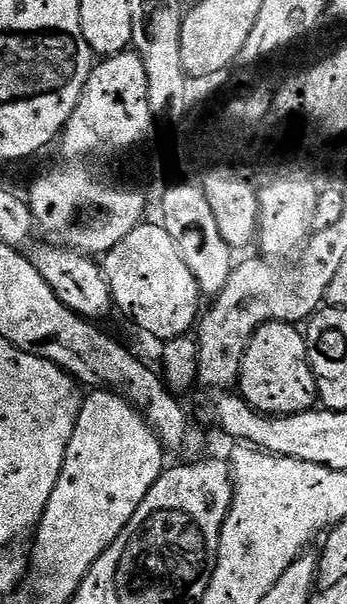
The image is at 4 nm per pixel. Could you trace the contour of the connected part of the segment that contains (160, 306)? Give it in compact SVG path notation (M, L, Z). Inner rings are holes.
M144 221L113 249L102 256L103 275L111 290L111 302L127 319L158 341L188 334L201 315L199 282L166 229L158 222Z

